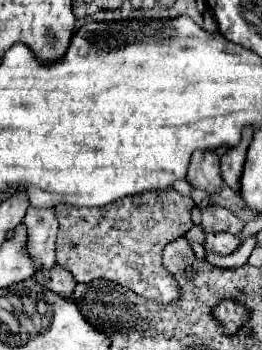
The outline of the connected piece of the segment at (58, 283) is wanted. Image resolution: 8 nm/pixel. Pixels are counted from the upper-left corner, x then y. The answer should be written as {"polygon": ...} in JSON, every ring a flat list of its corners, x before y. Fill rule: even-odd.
{"polygon":[[53,266,49,272,39,272,35,278,43,288,47,288,59,296,71,296,77,286,71,272,67,272,61,266]]}

